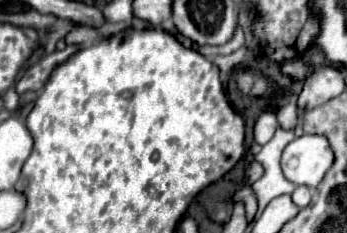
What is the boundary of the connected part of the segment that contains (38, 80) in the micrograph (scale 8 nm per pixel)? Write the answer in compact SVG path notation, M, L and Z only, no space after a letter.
M67 46L65 50L55 50L53 54L43 56L37 64L33 64L25 76L17 82L17 92L23 94L27 90L35 90L39 92L45 86L45 80L49 80L49 76L53 74L53 68L57 68L57 64L63 64L67 58L71 58L75 52L79 50L79 46Z

